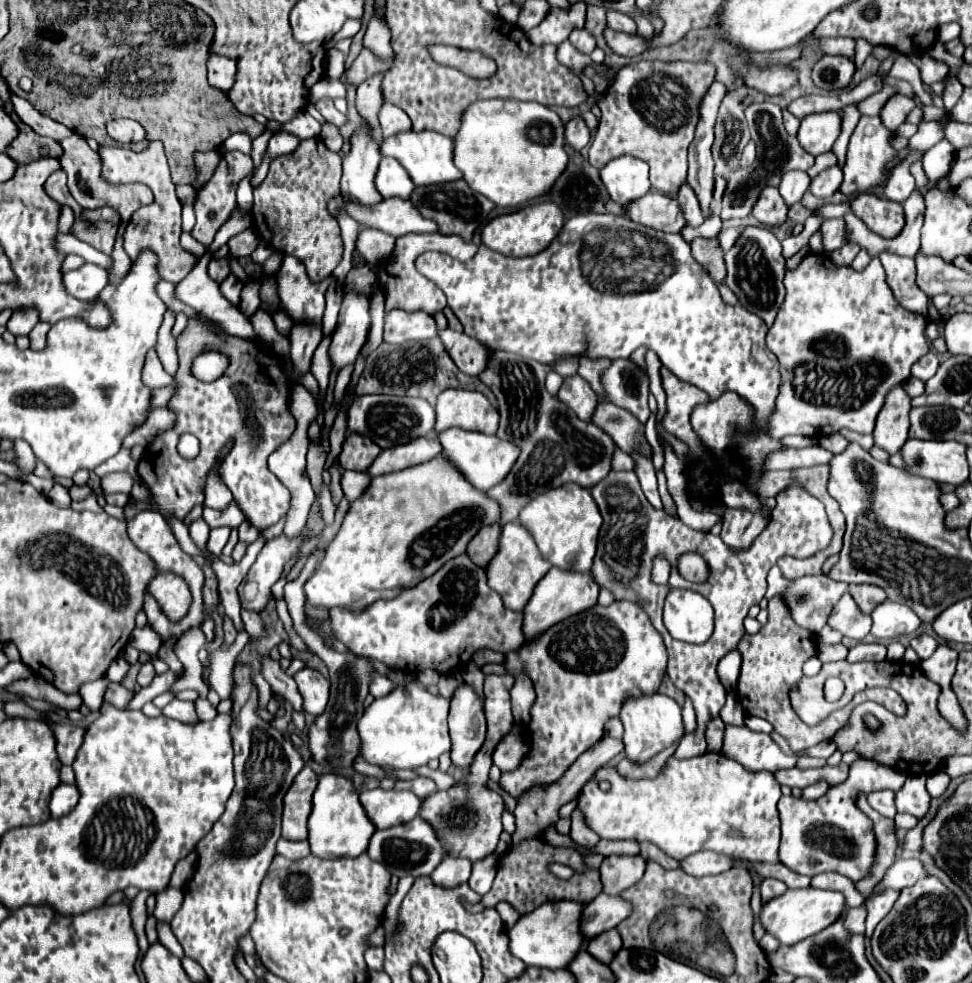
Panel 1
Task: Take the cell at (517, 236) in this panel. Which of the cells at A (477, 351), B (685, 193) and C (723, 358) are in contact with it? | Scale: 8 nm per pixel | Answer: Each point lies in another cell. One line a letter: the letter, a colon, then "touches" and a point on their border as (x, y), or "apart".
A: apart
B: apart
C: touches (526, 255)

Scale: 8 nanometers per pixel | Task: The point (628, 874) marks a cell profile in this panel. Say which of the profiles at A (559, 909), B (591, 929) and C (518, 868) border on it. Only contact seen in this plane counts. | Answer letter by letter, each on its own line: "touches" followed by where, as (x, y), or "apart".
A: apart
B: touches (611, 894)
C: touches (600, 879)

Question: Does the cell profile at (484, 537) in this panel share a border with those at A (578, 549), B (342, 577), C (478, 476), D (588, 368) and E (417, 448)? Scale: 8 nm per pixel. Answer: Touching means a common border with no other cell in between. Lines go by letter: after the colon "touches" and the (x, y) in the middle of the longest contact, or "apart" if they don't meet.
A: apart
B: touches (477, 532)
C: apart
D: apart
E: apart

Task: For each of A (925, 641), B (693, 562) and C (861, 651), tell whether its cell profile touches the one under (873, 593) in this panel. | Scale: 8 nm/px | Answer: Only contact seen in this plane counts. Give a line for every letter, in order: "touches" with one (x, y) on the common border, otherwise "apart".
A: apart
B: apart
C: apart

